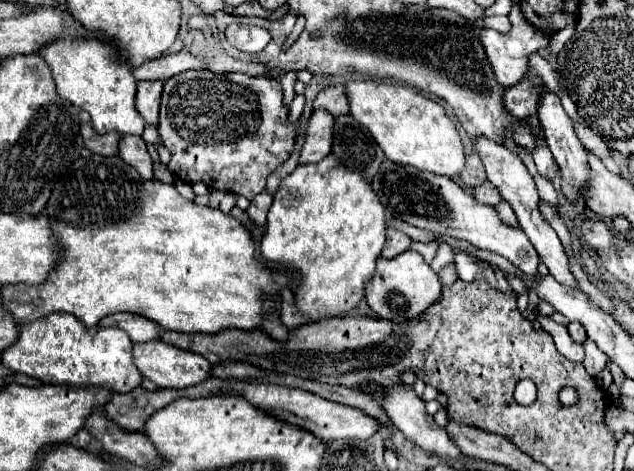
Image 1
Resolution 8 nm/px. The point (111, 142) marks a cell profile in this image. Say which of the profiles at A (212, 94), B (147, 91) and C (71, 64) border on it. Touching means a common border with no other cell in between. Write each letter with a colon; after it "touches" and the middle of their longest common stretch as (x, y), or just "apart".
A: apart
B: apart
C: touches (92, 126)

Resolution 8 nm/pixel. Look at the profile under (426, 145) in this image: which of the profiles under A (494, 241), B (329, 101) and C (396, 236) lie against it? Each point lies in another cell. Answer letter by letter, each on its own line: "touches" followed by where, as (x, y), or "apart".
A: touches (421, 169)
B: touches (348, 99)
C: apart

